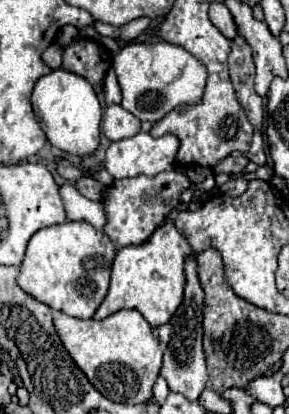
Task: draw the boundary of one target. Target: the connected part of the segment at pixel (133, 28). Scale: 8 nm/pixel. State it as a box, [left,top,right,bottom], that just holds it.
[92,17,152,41]

